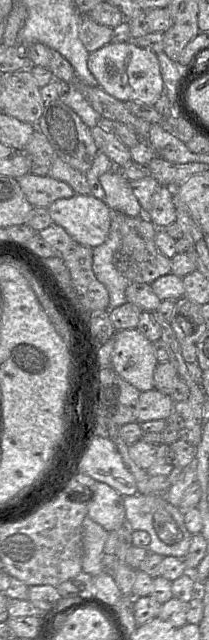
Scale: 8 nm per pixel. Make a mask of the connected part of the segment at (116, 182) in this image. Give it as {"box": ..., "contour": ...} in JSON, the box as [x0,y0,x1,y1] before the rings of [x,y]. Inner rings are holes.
{"box":[99,169,144,217],"contour":[[[118,169],[102,174],[99,181],[105,192],[105,204],[111,211],[118,211],[131,217],[144,216],[129,180]]]}

